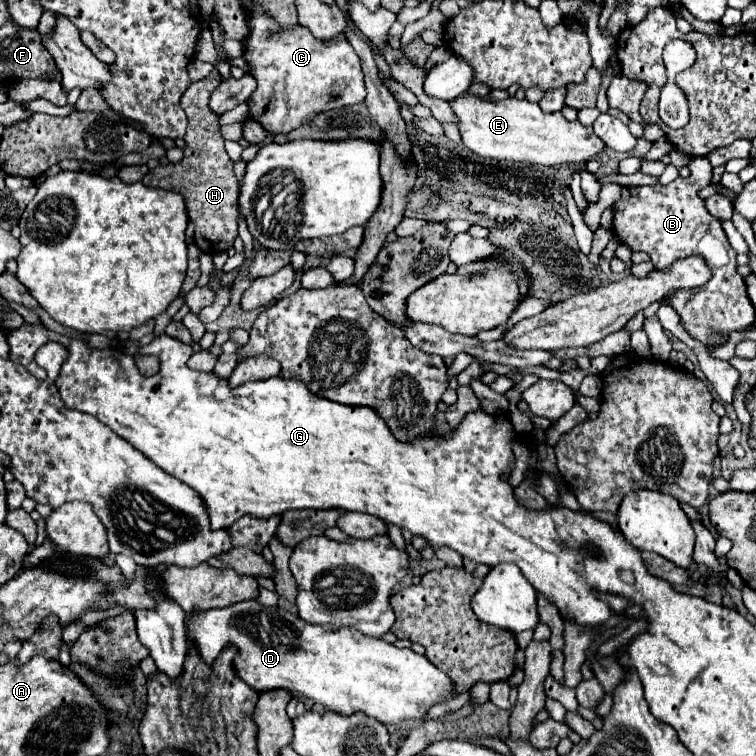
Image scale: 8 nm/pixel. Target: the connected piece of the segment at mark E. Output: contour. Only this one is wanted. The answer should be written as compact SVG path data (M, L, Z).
M462 94L456 100L450 102L452 110L460 118L460 134L464 138L464 146L478 156L484 158L496 158L496 160L510 160L510 162L526 162L526 164L540 164L540 166L558 166L558 164L582 164L592 158L596 158L606 144L594 134L592 128L582 126L578 120L568 122L560 112L544 114L538 104L532 104L528 100L518 98L506 98L506 100L490 100L480 96L468 96Z

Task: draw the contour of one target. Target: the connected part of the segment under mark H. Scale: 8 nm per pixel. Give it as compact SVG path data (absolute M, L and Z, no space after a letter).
M210 72L206 78L192 82L182 94L182 108L188 116L188 132L184 136L184 158L178 164L160 166L144 176L144 184L152 188L164 188L180 192L188 206L188 216L194 222L194 242L206 254L218 254L232 248L238 236L238 180L234 176L234 162L224 150L224 138L220 134L220 116L210 108L210 96L220 86L222 76Z

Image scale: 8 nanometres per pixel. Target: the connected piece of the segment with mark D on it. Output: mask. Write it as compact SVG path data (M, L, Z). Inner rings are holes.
M256 600L192 614L188 618L188 636L198 644L200 656L206 662L214 660L228 642L236 644L240 650L234 660L236 672L250 688L258 692L284 688L294 694L312 698L316 704L322 704L326 710L336 712L340 716L364 712L366 716L372 716L382 724L402 724L410 720L422 722L434 704L444 704L456 696L454 682L450 680L450 676L436 668L426 656L420 656L410 648L396 648L380 638L360 634L354 628L308 624L300 616L290 614L288 610L282 610L278 606L260 606Z

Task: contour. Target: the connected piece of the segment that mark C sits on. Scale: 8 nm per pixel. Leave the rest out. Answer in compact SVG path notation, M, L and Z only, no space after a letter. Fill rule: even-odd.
M244 6L252 14L244 58L250 64L250 74L258 80L258 88L248 100L250 118L264 124L268 134L286 134L316 112L364 102L366 88L360 58L348 42L316 40L302 26L280 30L260 6Z

